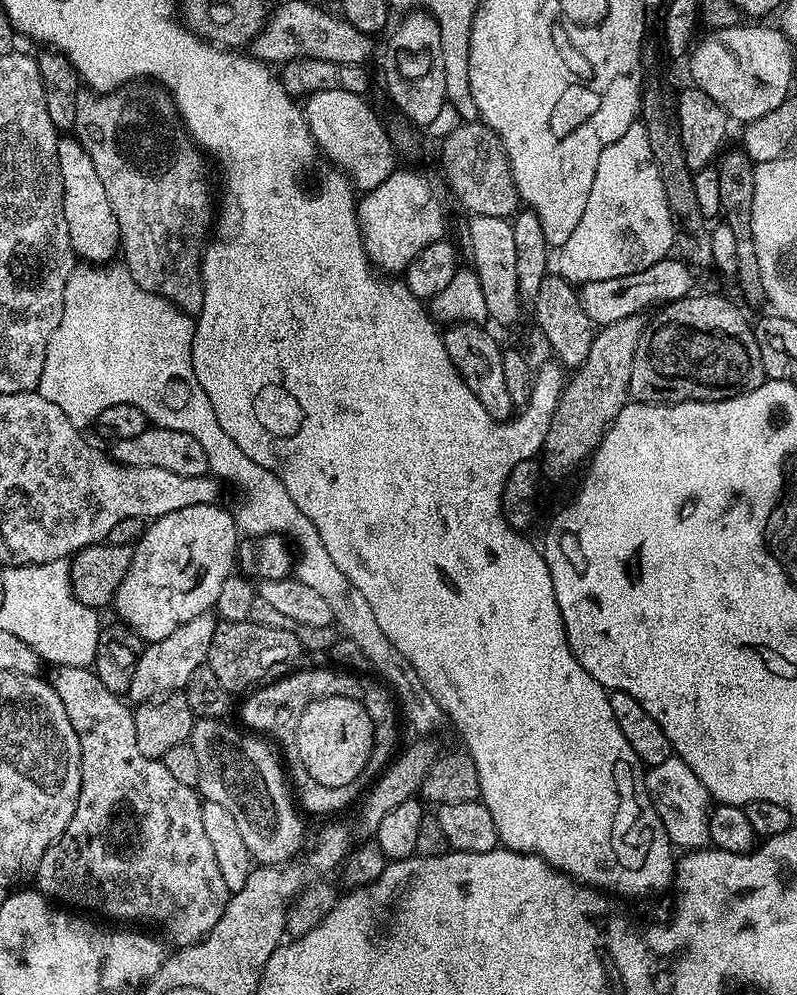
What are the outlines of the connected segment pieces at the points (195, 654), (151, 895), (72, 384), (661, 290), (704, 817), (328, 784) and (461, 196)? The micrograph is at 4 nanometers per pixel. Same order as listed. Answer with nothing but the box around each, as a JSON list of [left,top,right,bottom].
[[127,612,217,705],[34,666,230,945],[38,266,442,734],[579,258,693,326],[644,754,710,850],[296,698,374,788],[440,122,521,218]]

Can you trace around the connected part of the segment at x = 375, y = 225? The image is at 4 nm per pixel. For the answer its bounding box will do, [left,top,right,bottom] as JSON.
[358,170,445,274]

